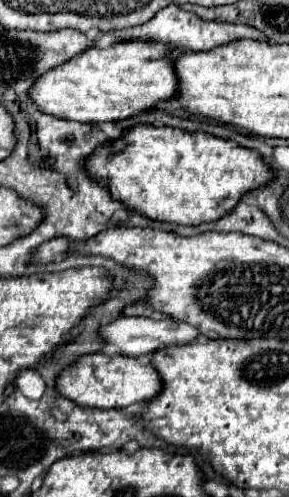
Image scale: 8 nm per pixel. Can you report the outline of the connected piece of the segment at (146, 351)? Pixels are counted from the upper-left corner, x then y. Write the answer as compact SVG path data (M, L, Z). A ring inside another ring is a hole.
M120 315L118 319L112 319L112 323L108 323L108 325L102 325L98 333L100 333L100 337L102 337L102 341L106 345L118 347L120 353L128 355L128 357L152 355L160 347L190 343L190 341L194 341L198 337L198 331L192 329L184 321L176 321L176 319L154 321L154 319L148 319L148 317L124 317L124 315Z

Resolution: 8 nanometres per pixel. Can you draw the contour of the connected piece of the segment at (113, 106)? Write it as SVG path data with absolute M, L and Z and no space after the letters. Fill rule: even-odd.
M122 41L122 43L114 43L106 49L88 47L86 51L74 55L72 59L56 65L54 69L46 71L44 75L40 75L28 89L28 97L34 101L34 105L42 113L80 121L80 123L126 119L130 115L136 115L144 109L154 107L156 101L166 101L176 95L176 75L174 75L174 67L172 67L174 61L168 53L170 53L168 45L150 43L150 41Z

